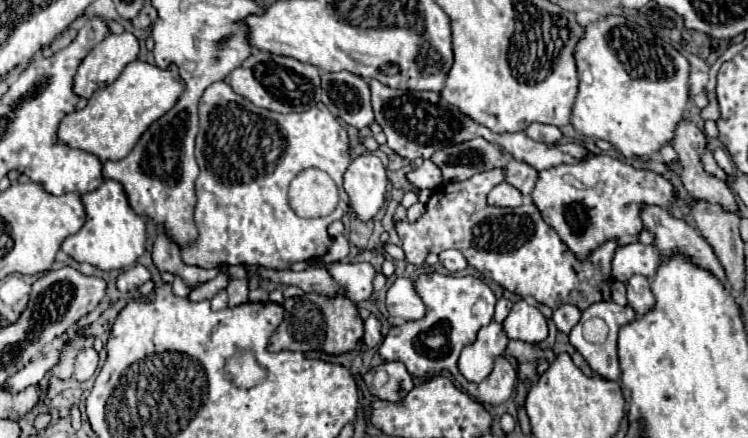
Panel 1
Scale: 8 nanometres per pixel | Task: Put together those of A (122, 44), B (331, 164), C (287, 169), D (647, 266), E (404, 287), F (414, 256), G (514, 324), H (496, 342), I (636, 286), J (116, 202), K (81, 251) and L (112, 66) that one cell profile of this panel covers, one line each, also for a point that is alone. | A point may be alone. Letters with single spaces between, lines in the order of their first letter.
A L
B C
D
E
F
G
H
I
J K

